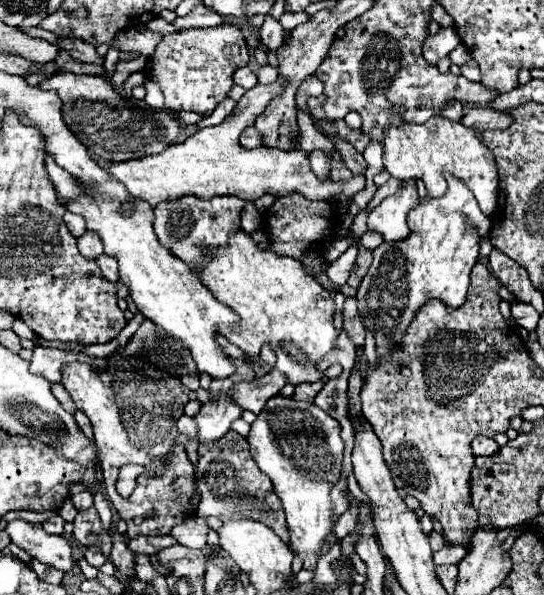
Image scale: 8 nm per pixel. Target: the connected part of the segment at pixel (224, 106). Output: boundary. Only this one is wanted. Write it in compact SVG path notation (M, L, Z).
M225 98L220 102L213 113L207 118L202 119L196 124L199 128L204 128L208 126L218 125L224 121L224 118L228 117L236 107L236 102L231 98Z

